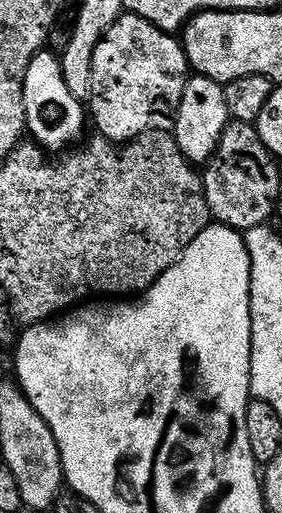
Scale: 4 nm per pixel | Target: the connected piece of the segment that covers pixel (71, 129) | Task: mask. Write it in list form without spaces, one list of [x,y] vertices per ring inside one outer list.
[[[45,48],[40,49],[30,59],[29,66],[26,67],[22,84],[23,105],[26,114],[25,126],[30,135],[31,132],[35,135],[32,136],[34,143],[44,149],[52,150],[51,148],[63,147],[66,149],[68,146],[74,145],[84,135],[83,116],[85,120],[85,108],[82,101],[70,94],[61,74],[58,57],[47,51],[49,50]]]

